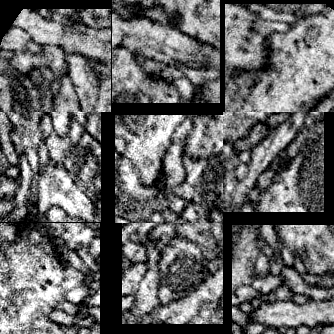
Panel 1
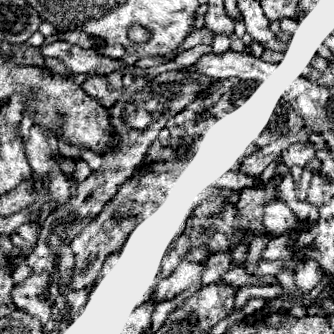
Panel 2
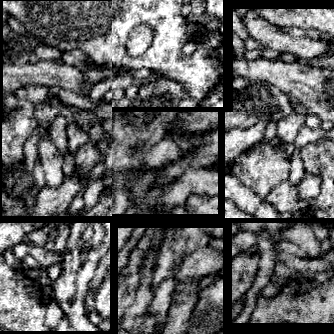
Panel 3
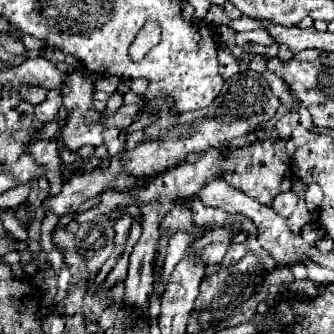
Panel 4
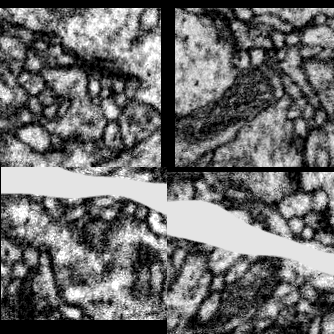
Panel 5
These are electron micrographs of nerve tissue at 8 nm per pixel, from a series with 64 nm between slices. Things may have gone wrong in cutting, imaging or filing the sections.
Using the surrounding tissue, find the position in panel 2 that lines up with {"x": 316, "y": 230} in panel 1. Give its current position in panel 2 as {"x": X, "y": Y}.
{"x": 144, "y": 4}

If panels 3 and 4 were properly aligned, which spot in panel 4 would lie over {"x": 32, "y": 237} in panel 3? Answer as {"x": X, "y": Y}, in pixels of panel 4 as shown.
{"x": 33, "y": 241}

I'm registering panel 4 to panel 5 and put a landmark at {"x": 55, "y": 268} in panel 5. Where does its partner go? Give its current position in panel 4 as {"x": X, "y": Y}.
{"x": 57, "y": 264}

